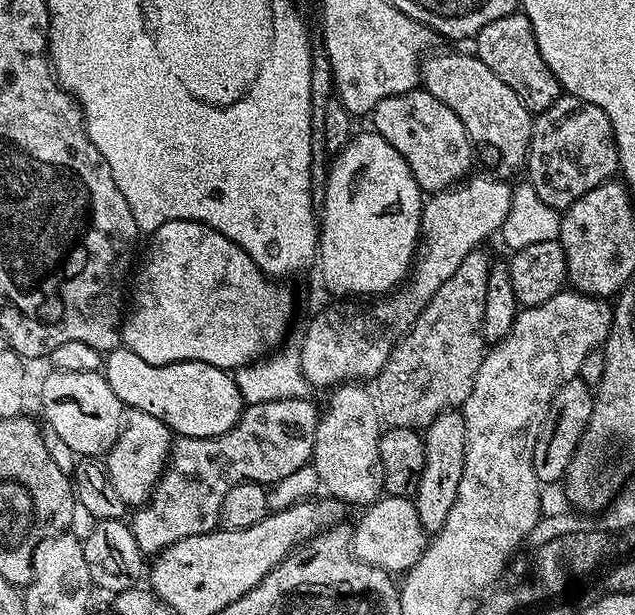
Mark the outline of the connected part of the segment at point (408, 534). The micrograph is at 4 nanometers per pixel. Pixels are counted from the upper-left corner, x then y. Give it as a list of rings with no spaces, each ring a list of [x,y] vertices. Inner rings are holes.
[[[389,495],[370,503],[360,515],[357,527],[352,528],[353,556],[390,573],[404,573],[413,568],[427,546],[427,532],[417,516],[416,502],[412,498],[400,499],[397,495]]]

